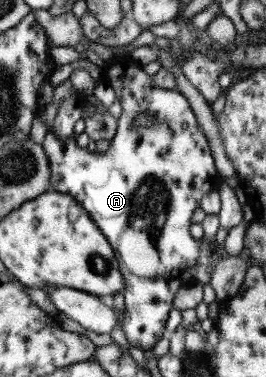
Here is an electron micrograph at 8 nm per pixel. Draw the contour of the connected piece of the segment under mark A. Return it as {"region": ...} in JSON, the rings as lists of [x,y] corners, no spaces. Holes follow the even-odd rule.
{"region":[[[115,59],[106,66],[105,83],[111,86],[116,100],[119,100],[121,113],[116,119],[114,137],[104,152],[82,148],[73,140],[58,140],[58,134],[53,131],[48,132],[42,145],[52,168],[52,190],[66,193],[82,205],[121,262],[121,329],[128,344],[142,351],[152,350],[161,338],[175,292],[182,286],[208,284],[211,254],[226,255],[224,247],[215,240],[194,239],[188,232],[190,215],[199,207],[200,198],[212,191],[219,180],[208,141],[198,128],[185,96],[175,89],[151,87],[150,80],[152,76],[144,74],[138,65],[120,67]],[[134,115],[146,115],[151,120],[150,127],[133,124]]]}

